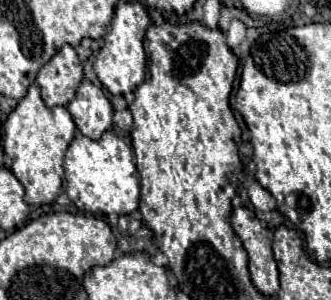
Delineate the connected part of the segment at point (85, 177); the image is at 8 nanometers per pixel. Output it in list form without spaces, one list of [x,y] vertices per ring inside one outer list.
[[[106,131],[98,141],[76,133],[64,157],[66,195],[82,213],[130,215],[140,203],[140,175],[134,165],[132,147],[114,131]]]

